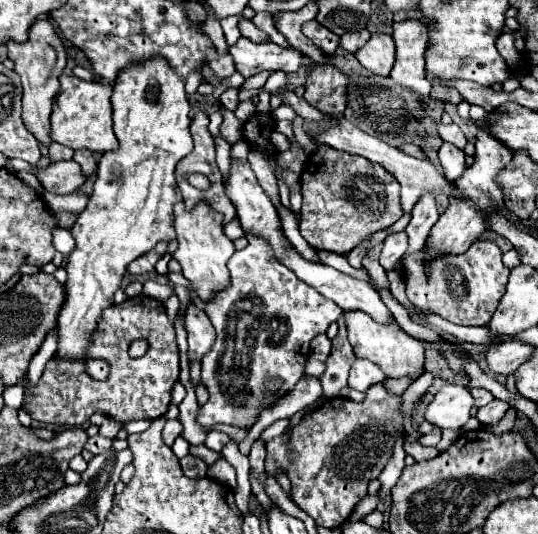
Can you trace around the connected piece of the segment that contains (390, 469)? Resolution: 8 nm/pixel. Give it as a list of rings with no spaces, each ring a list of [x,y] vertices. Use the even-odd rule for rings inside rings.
[[[401,436],[396,439],[395,445],[393,446],[393,455],[385,466],[378,480],[381,483],[381,490],[379,498],[383,501],[391,489],[396,485],[399,477],[401,476],[402,470],[405,467],[406,453],[403,449],[404,438]]]

